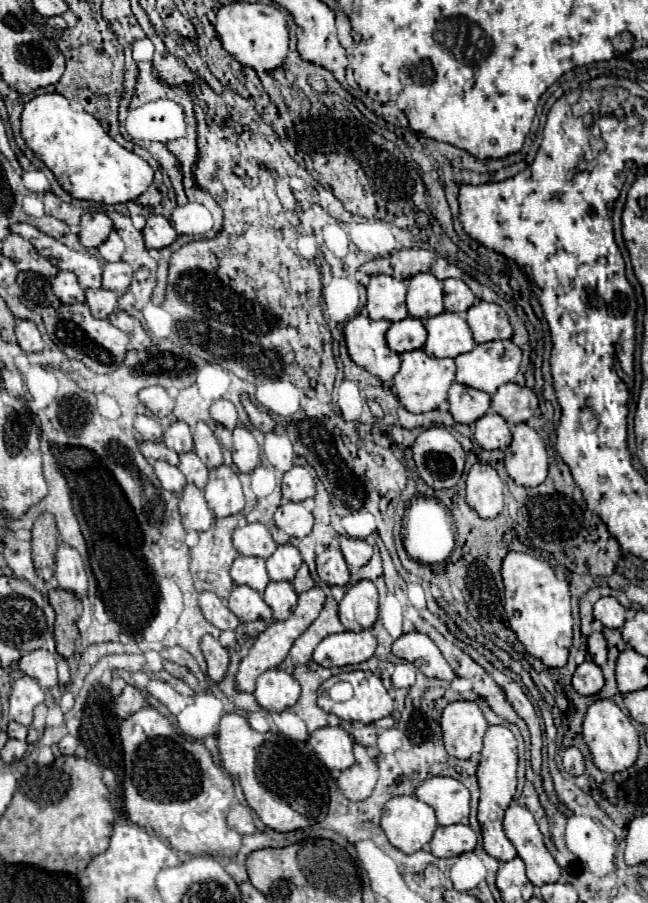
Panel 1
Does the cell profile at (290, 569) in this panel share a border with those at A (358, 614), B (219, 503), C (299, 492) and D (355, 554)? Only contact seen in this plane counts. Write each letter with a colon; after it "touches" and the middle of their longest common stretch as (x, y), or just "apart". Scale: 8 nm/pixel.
A: apart
B: apart
C: apart
D: apart

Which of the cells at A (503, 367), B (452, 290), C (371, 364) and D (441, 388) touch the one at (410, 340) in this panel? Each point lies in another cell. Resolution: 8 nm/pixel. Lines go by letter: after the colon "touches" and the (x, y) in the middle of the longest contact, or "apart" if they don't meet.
A: apart
B: apart
C: touches (387, 344)
D: touches (409, 350)

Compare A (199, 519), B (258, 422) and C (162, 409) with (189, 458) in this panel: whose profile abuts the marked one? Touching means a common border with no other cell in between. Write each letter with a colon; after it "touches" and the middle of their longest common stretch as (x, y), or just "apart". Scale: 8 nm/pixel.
A: touches (195, 485)
B: apart
C: apart

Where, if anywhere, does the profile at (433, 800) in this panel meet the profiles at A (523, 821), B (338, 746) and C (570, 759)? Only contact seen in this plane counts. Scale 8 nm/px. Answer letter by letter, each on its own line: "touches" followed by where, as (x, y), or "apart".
A: apart
B: apart
C: apart

